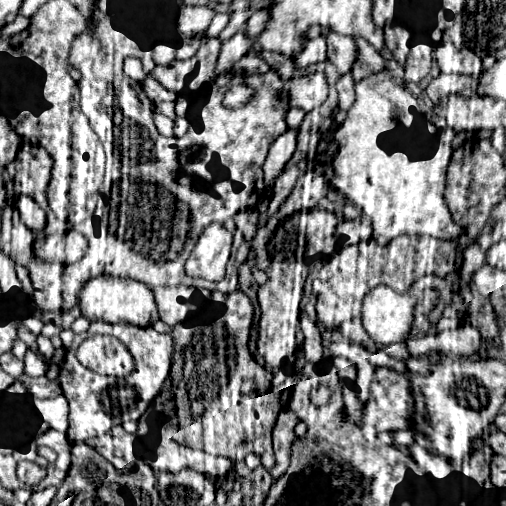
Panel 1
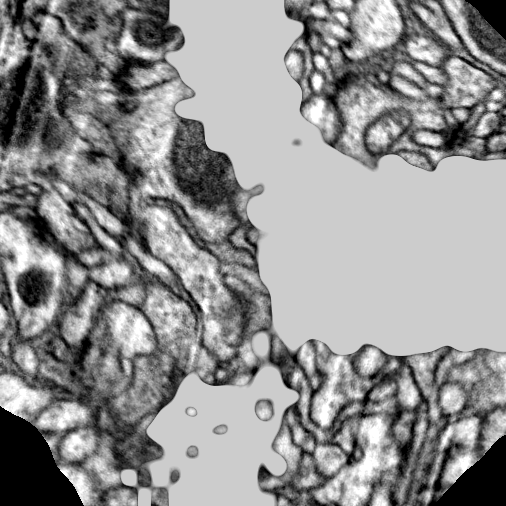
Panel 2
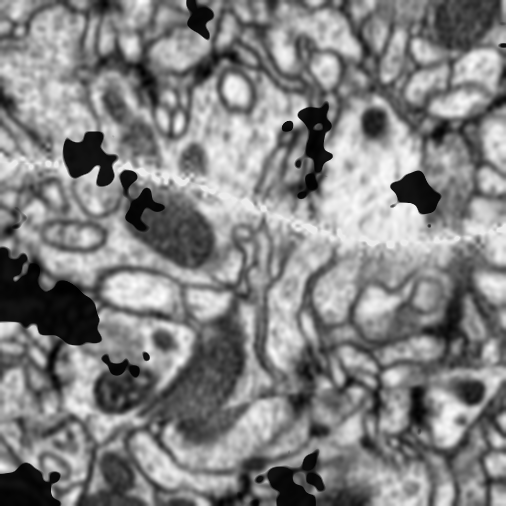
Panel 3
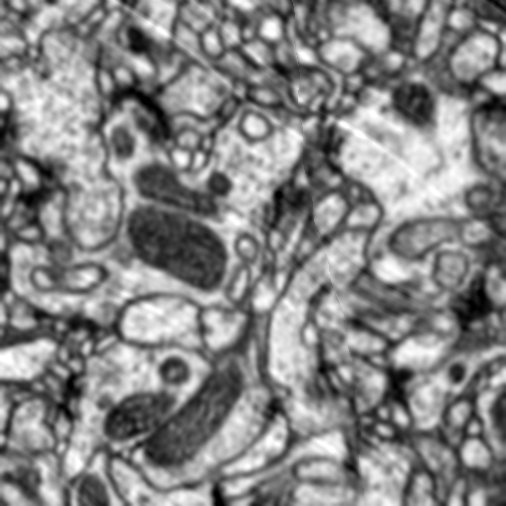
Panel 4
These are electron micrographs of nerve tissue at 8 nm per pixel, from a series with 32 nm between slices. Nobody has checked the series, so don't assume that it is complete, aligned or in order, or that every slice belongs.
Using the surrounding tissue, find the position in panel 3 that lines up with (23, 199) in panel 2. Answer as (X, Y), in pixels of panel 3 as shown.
(409, 441)

